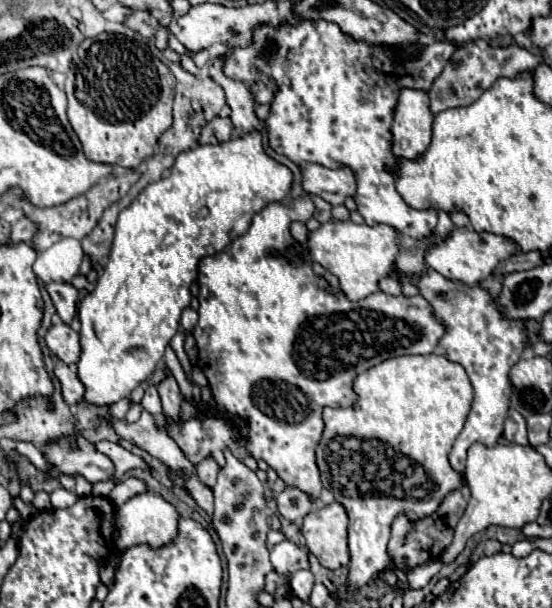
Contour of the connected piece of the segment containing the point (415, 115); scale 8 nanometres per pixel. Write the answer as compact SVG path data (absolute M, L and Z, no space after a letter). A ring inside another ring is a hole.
M402 89L394 111L392 151L404 159L418 159L432 141L434 113L430 113L430 97L426 91Z

